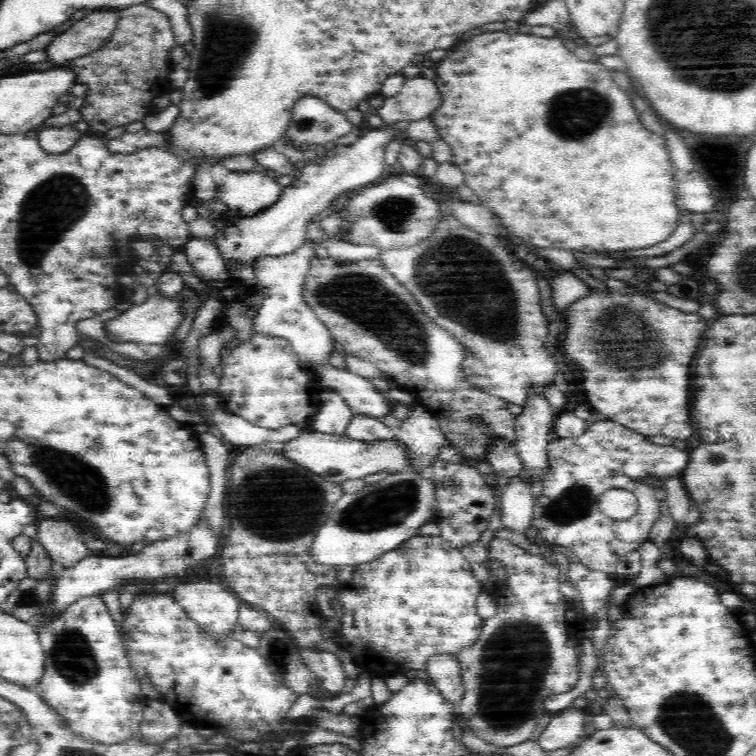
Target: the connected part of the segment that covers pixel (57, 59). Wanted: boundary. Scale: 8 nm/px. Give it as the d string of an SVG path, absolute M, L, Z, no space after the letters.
M104 8L94 10L82 20L72 24L66 32L58 34L52 44L45 48L47 59L42 69L70 64L74 58L86 56L98 50L114 32L120 10Z

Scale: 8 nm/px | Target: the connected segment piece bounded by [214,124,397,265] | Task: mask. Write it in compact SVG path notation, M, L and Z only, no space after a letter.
M394 124L372 129L352 145L336 145L323 160L308 162L301 176L286 187L276 204L257 216L240 217L235 225L214 232L215 246L228 262L252 264L260 257L276 257L296 253L304 244L306 226L312 217L328 208L334 198L348 190L366 187L382 176L384 149L392 141Z

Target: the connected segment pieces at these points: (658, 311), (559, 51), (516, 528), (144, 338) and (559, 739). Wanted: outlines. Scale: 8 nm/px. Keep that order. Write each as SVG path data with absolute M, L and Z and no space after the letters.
M594 290L592 296L576 300L570 304L568 314L568 334L564 350L582 368L584 388L588 392L589 405L603 418L621 423L630 430L644 435L668 436L674 440L684 440L695 431L690 426L690 376L688 362L692 364L702 336L706 332L706 322L698 314L684 314L675 308L666 308L660 302L642 296L602 296Z
M496 31L486 34L481 34L475 36L473 39L464 41L463 43L458 43L442 60L435 62L433 65L435 68L435 72L437 77L433 80L434 84L438 87L438 92L442 95L442 102L438 109L433 112L432 119L434 119L434 125L436 125L436 129L438 129L438 135L440 135L440 139L450 146L450 149L454 150L451 156L451 162L454 163L460 171L464 173L464 185L468 186L478 198L480 198L480 202L484 205L491 213L494 212L498 218L501 218L502 222L500 222L503 228L506 228L508 232L503 232L505 234L514 234L514 236L518 236L522 242L526 242L526 244L532 244L532 246L538 246L538 248L564 248L564 250L574 250L574 252L586 252L586 254L592 254L592 252L614 252L614 250L634 250L634 248L648 248L648 246L654 246L654 244L658 244L659 242L664 242L664 240L668 240L670 236L672 236L674 229L678 226L678 218L680 218L680 209L676 210L676 206L674 206L674 201L676 201L675 194L672 194L672 188L677 187L677 177L672 176L672 162L670 162L670 158L668 158L668 150L666 150L666 142L664 142L664 138L660 138L660 136L656 136L656 134L650 134L648 130L644 130L644 126L640 126L640 130L626 130L626 148L624 148L624 128L622 128L622 124L620 122L616 122L616 118L614 118L614 114L616 114L616 110L622 110L624 108L624 104L626 104L626 120L632 120L632 116L634 116L634 108L632 108L632 102L630 102L630 98L628 98L628 94L624 92L620 86L614 84L614 79L612 79L612 71L602 65L602 63L596 62L584 62L584 60L578 60L564 44L562 44L562 40L560 38L540 38L540 36L530 36L530 33L522 34L516 33L514 35L510 35L506 33L506 31Z
M514 476L501 494L501 514L497 516L499 528L526 537L526 530L530 530L532 526L533 508L534 496L530 491L529 481L524 477Z
M159 294L149 297L139 305L132 305L117 317L108 320L108 329L113 334L120 335L124 339L137 339L142 347L151 346L158 348L162 343L172 338L175 330L184 320L184 308L176 297L161 297Z
M570 704L570 706L564 707L564 710L553 714L546 730L542 732L540 738L537 740L540 747L545 751L558 750L558 748L566 748L573 745L574 742L578 742L578 740L585 735L584 725L586 718L584 716L587 713L586 709L576 709L574 704Z

